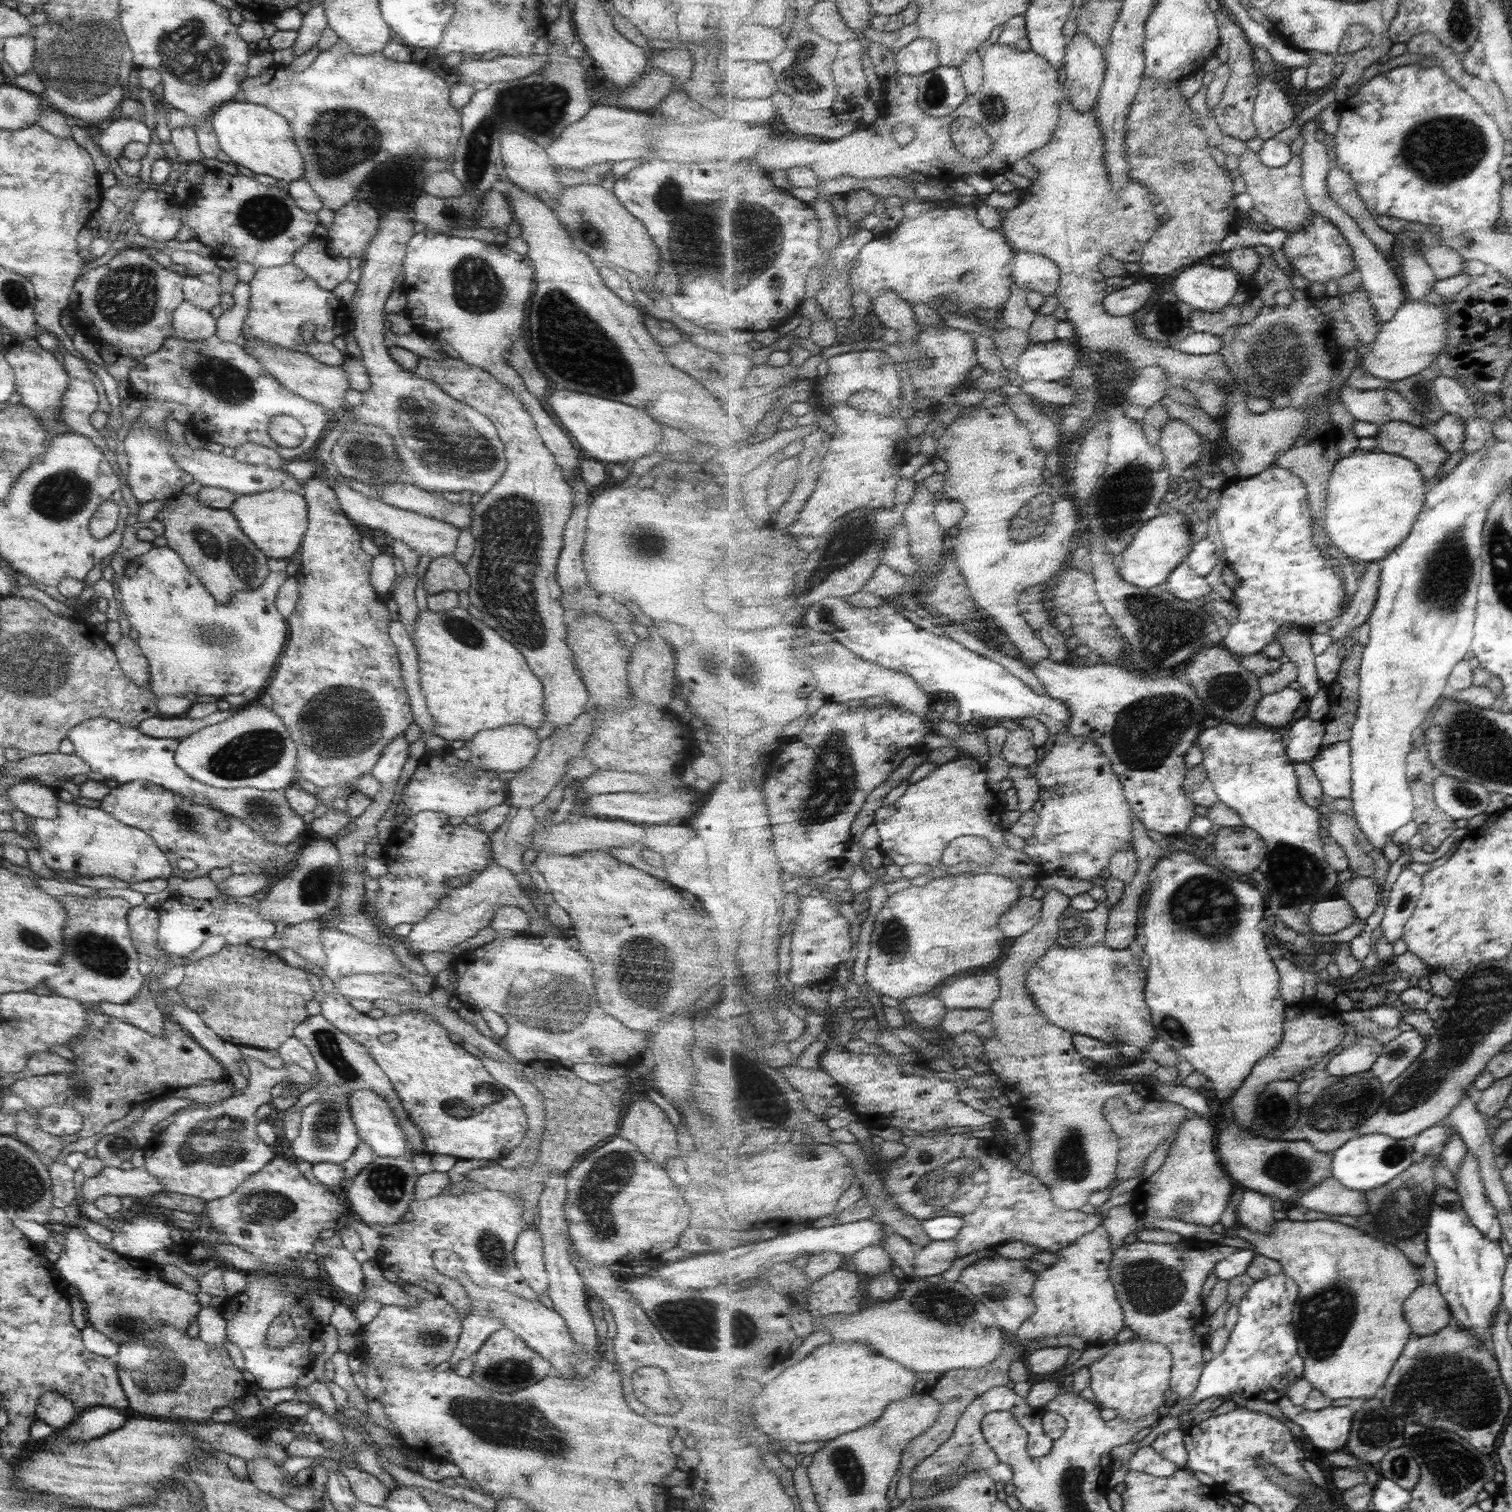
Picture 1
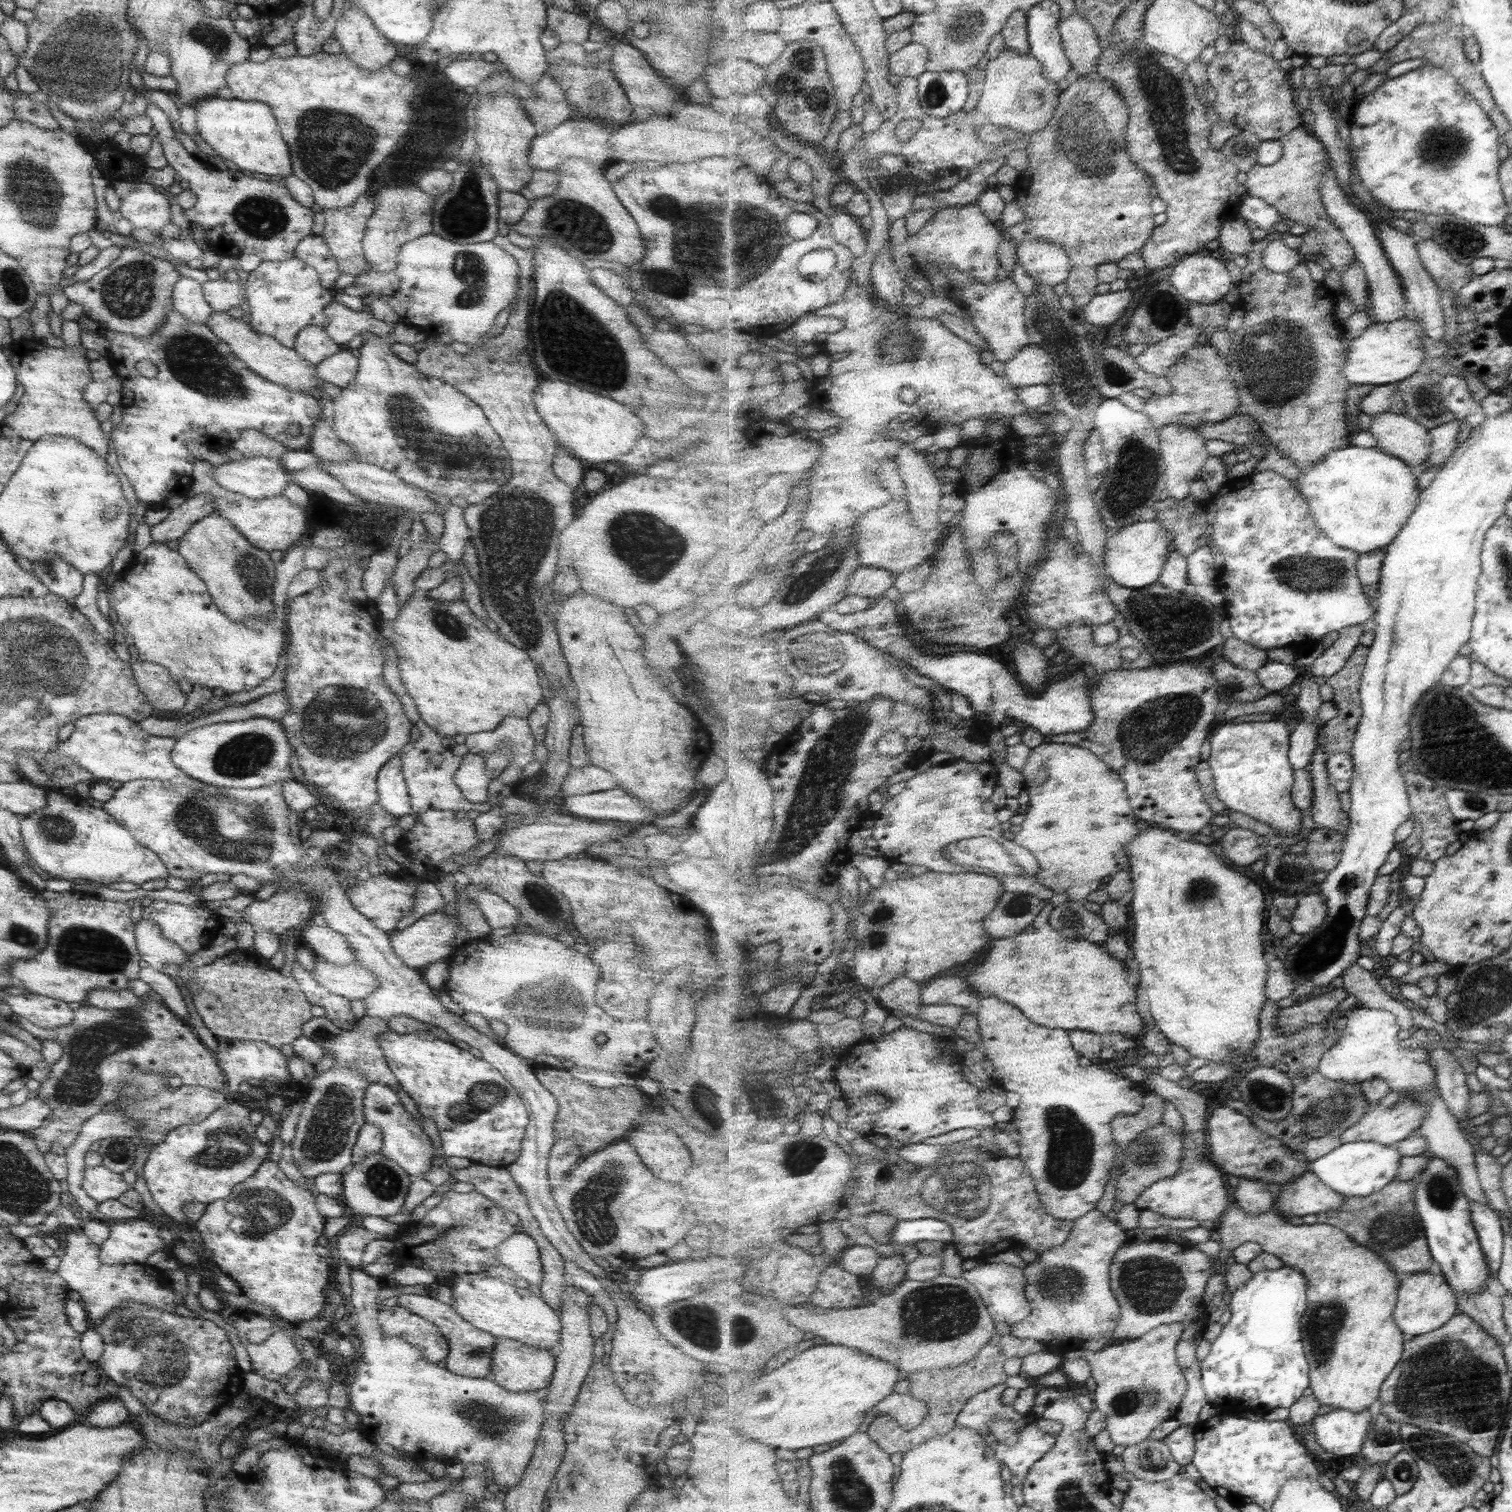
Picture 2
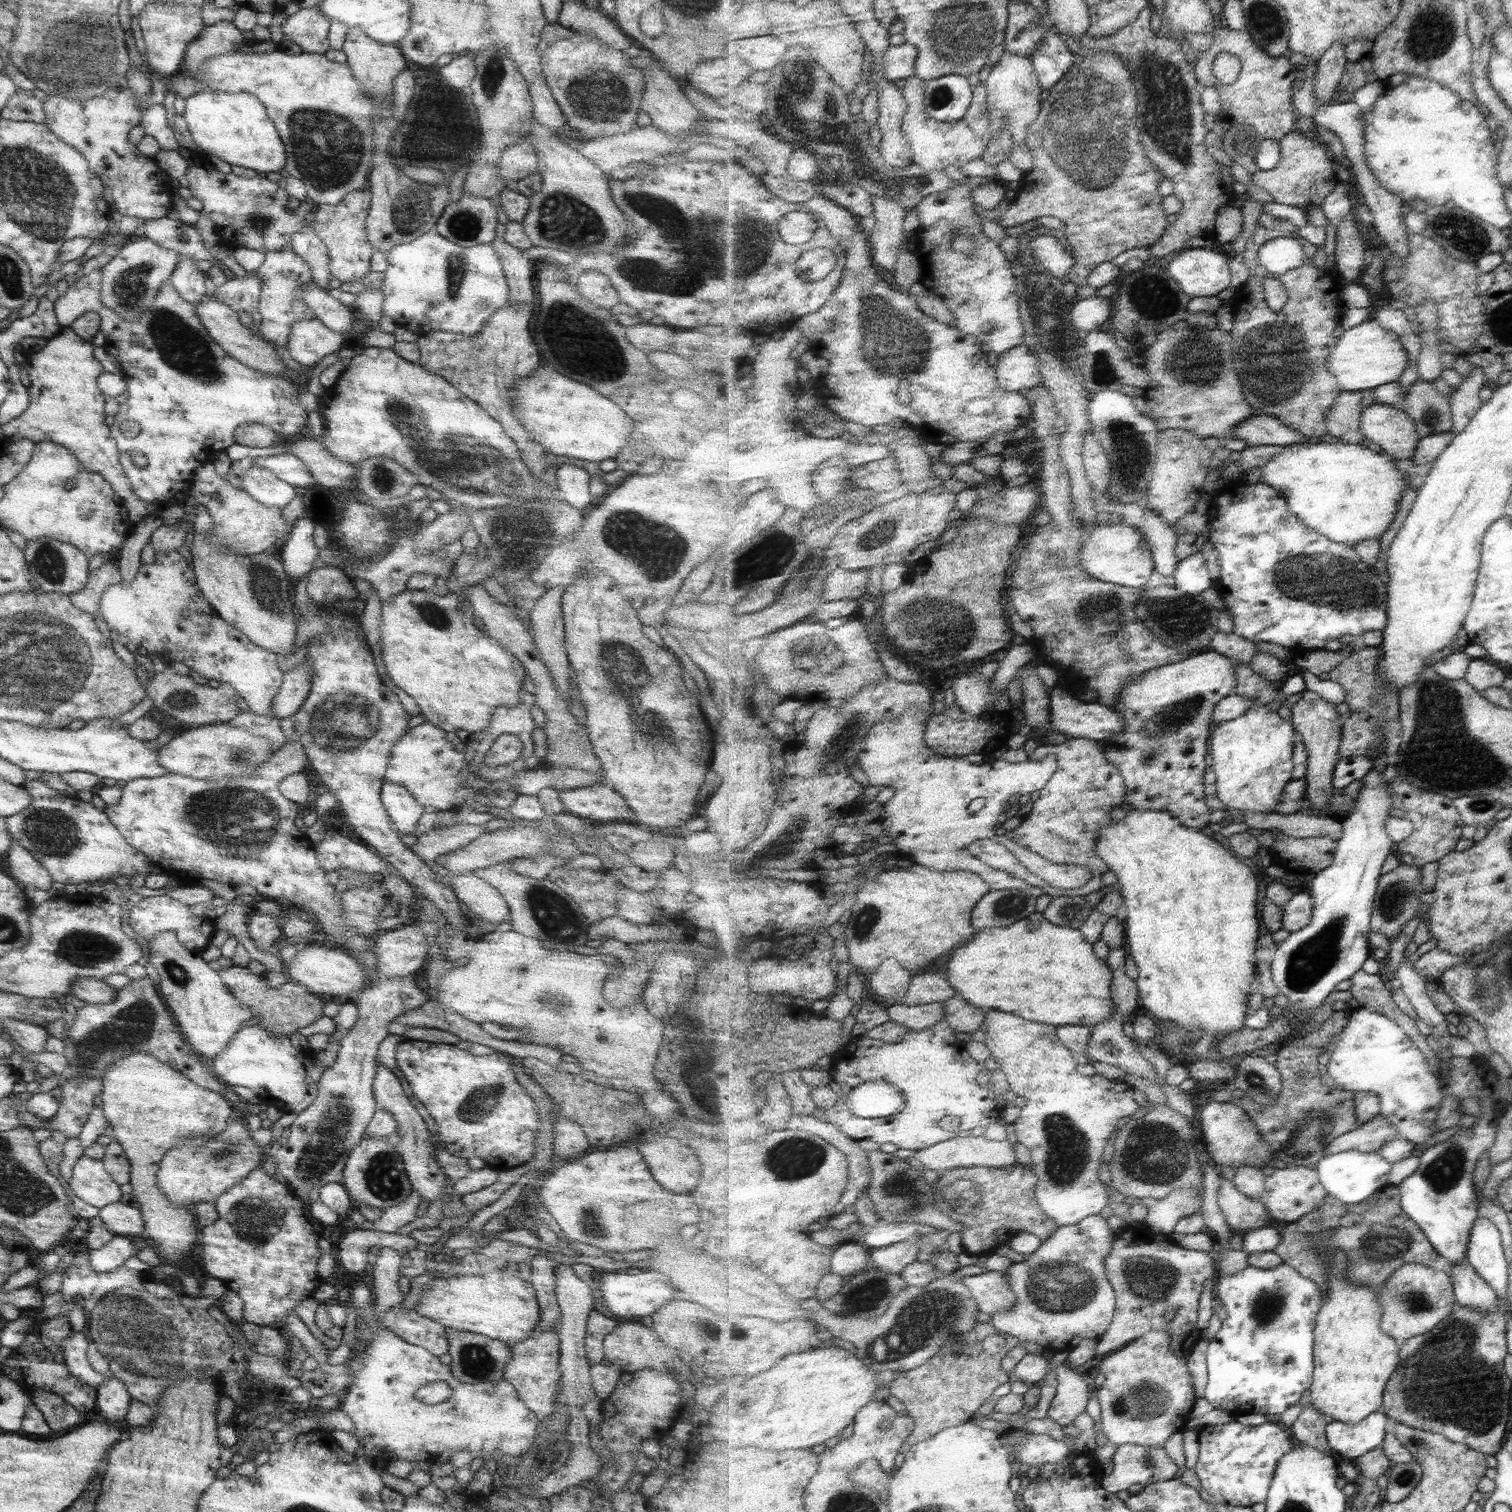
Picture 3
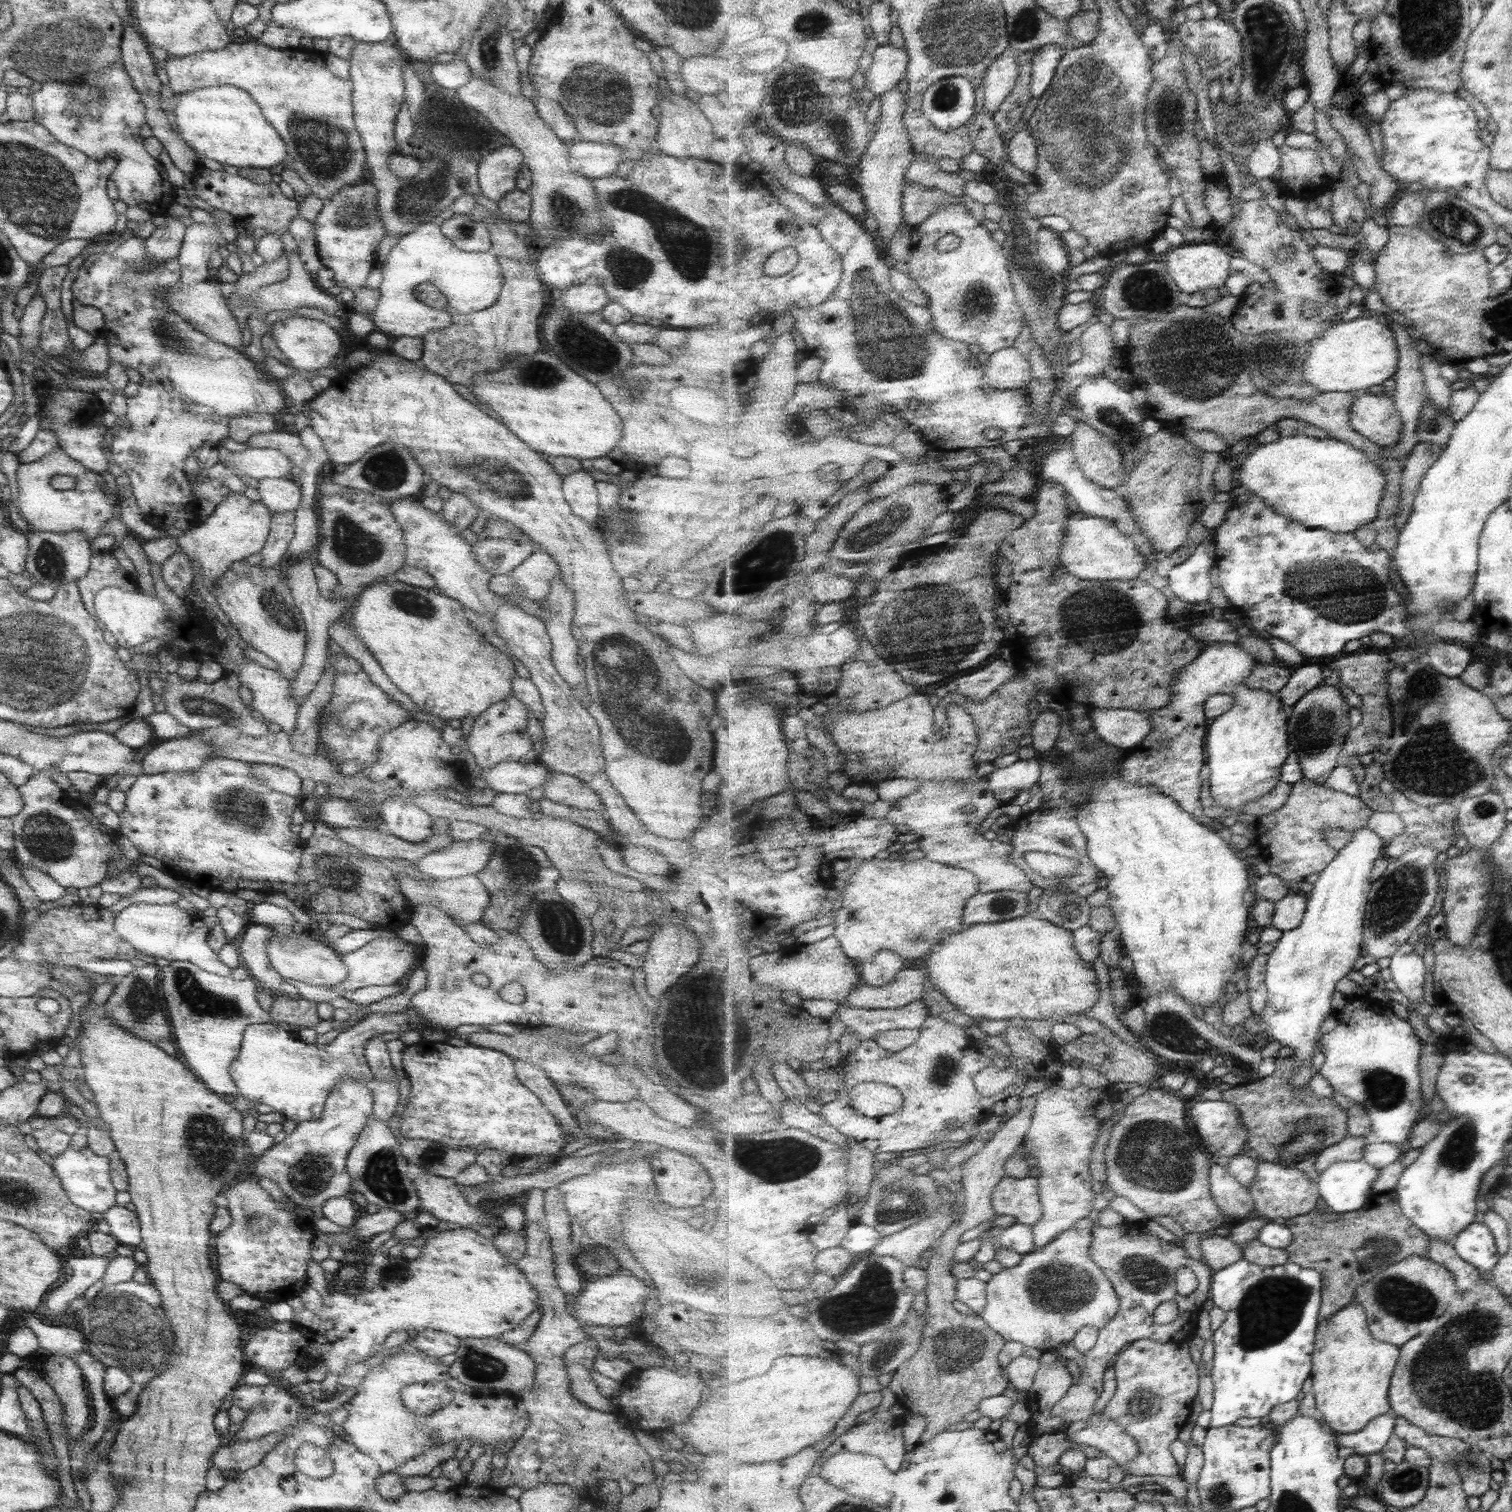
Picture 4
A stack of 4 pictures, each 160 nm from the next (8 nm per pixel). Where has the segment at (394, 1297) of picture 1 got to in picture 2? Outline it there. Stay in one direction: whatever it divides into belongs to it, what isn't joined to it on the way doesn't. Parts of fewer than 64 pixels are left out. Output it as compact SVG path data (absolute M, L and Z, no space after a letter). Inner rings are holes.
M399 1294L396 1297L396 1306L405 1308L413 1315L427 1320L437 1328L448 1344L448 1353L444 1358L445 1368L457 1376L466 1376L473 1378L488 1377L490 1367L490 1354L495 1340L494 1336L473 1328L465 1320L461 1320L448 1305L443 1304L427 1296L417 1296L417 1294Z

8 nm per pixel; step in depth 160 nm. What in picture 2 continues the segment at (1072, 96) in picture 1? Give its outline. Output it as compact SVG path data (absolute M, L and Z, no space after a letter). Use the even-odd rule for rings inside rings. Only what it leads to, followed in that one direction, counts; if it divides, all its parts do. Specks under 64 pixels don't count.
M1077 13L1061 19L1060 31L1065 52L1072 61L1072 70L1059 86L1067 89L1080 76L1097 74L1098 62L1103 56L1105 46L1097 34L1096 26Z

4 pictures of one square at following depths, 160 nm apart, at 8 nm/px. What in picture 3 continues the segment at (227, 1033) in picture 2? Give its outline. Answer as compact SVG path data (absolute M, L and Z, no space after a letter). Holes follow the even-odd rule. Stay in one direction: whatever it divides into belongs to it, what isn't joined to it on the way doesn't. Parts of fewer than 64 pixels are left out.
M228 962L223 969L217 971L221 982L232 993L233 998L244 1004L251 1013L251 1017L257 1018L257 1023L264 1028L270 1036L289 1036L300 1028L309 1026L319 1018L322 1007L322 998L312 995L305 987L291 980L278 984L272 988L265 983L262 976L249 973L246 967L239 967Z

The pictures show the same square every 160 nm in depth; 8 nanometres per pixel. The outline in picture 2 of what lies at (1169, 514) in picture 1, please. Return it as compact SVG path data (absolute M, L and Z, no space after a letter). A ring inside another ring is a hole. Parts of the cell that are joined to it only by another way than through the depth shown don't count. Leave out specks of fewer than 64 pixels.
M1139 521L1108 537L1103 564L1109 575L1121 586L1143 588L1158 582L1173 549L1175 546L1170 530L1167 530L1162 522Z

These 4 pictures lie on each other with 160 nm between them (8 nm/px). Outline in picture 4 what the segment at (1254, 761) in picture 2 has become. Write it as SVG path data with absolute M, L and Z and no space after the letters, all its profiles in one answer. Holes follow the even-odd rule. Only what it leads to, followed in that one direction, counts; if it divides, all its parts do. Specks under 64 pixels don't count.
M1246 684L1239 685L1233 696L1236 698L1234 706L1212 720L1205 737L1207 765L1210 768L1207 781L1217 805L1226 809L1245 807L1253 800L1269 795L1277 787L1277 783L1281 782L1281 769L1291 754L1291 732L1288 724L1293 714L1292 706L1285 705L1277 693L1249 688Z

